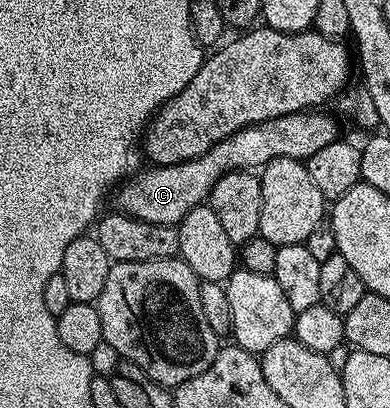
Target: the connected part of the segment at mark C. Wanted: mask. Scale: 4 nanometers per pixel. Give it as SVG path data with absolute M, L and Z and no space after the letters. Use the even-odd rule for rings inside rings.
M323 111L279 115L275 119L243 127L235 131L235 135L227 135L227 139L215 143L203 155L190 161L142 168L116 190L116 208L129 217L143 219L147 223L163 223L176 227L181 224L187 211L208 198L209 192L224 173L257 171L280 157L308 162L309 157L315 155L315 151L338 140L336 119L319 112Z

